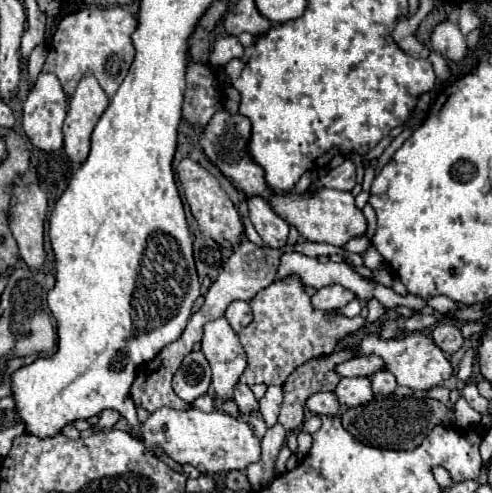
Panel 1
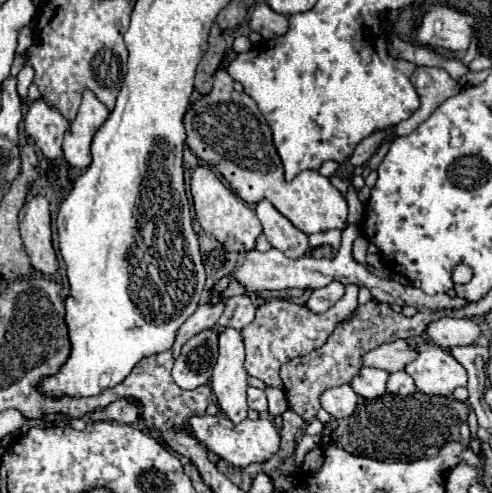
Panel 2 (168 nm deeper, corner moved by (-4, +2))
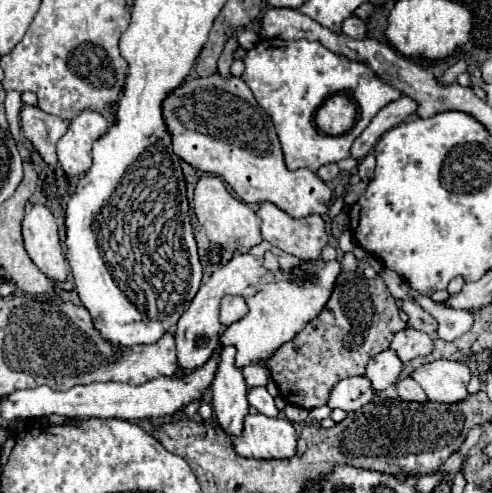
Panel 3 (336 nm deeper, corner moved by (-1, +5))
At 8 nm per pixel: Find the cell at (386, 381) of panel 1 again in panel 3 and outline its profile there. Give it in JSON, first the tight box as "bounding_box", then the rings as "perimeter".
{"bounding_box":[397,378,427,402],"perimeter":[[[403,378],[397,382],[397,394],[403,398],[403,400],[409,400],[409,402],[425,402],[427,396],[425,392],[421,390],[421,386],[413,380],[413,378]]]}

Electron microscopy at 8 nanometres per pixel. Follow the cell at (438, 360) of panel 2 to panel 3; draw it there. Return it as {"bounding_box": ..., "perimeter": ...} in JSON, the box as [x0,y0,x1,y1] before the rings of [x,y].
{"bounding_box":[411,360,471,404],"perimeter":[[[433,360],[417,368],[411,378],[423,388],[429,400],[455,404],[467,398],[467,382],[471,370],[465,362]]]}

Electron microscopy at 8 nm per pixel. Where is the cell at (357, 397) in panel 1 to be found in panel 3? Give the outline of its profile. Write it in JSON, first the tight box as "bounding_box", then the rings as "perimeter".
{"bounding_box":[365,350,403,392],"perimeter":[[[385,350],[369,360],[365,378],[371,382],[371,388],[375,392],[381,392],[399,380],[401,370],[403,370],[403,364],[397,358],[397,354],[393,350]]]}

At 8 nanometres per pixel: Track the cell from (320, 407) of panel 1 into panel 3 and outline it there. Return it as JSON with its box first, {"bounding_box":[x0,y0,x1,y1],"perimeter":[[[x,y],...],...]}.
{"bounding_box":[327,376,373,412],"perimeter":[[[355,376],[355,378],[341,380],[333,388],[327,406],[331,410],[339,408],[345,412],[353,412],[353,410],[359,410],[363,404],[371,402],[371,398],[373,398],[373,390],[369,386],[369,380],[365,376]]]}

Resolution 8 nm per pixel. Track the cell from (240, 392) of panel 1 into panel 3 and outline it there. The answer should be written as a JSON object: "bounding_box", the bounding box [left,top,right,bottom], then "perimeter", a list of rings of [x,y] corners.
{"bounding_box":[247,386,279,416],"perimeter":[[[263,386],[249,388],[247,390],[247,402],[249,402],[249,406],[257,408],[265,416],[277,416],[279,414],[279,410],[275,408],[275,402],[273,402],[273,396]]]}

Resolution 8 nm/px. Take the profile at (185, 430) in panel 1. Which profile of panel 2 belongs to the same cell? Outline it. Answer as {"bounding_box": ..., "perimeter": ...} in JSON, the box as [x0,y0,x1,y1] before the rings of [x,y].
{"bounding_box":[190,413,280,467],"perimeter":[[[222,413],[214,415],[214,417],[202,415],[202,417],[190,419],[190,429],[200,439],[200,443],[204,443],[208,447],[208,451],[216,453],[216,457],[226,459],[228,463],[232,463],[236,467],[248,467],[252,463],[264,463],[272,455],[276,455],[280,449],[280,429],[276,429],[276,425],[266,417],[260,417],[256,421],[244,419],[242,423],[234,425]]]}

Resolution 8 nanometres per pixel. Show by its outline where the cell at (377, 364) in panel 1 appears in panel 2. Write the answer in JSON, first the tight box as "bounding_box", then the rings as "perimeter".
{"bounding_box":[364,339,418,373],"perimeter":[[[396,339],[392,343],[382,343],[380,347],[368,351],[364,355],[364,365],[380,367],[394,373],[394,371],[402,371],[408,363],[412,363],[416,355],[418,351],[406,339]]]}

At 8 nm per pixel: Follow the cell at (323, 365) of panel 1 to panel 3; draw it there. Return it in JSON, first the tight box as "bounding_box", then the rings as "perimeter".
{"bounding_box":[267,272,407,410],"perimeter":[[[341,272],[325,310],[289,344],[283,344],[269,358],[267,366],[287,404],[313,410],[327,404],[329,392],[339,380],[361,376],[369,358],[387,350],[393,334],[405,328],[407,322],[399,318],[397,300],[389,294],[379,276],[367,280],[359,272]]]}

